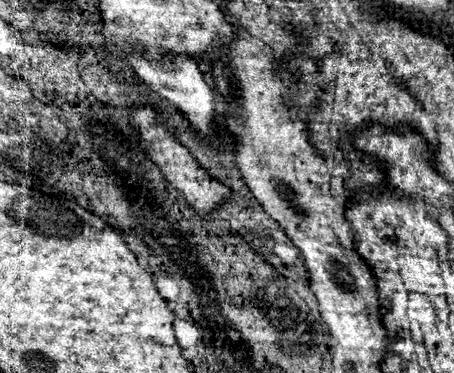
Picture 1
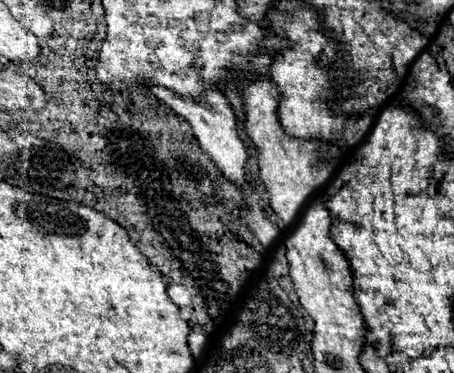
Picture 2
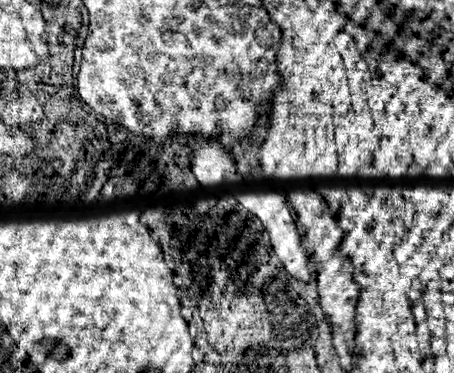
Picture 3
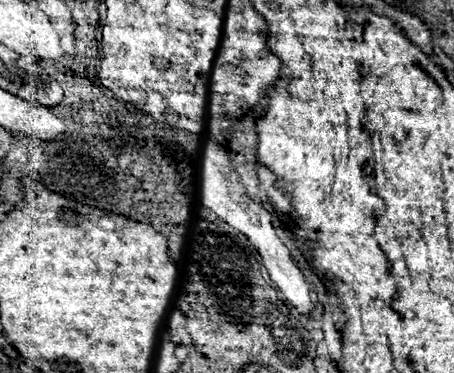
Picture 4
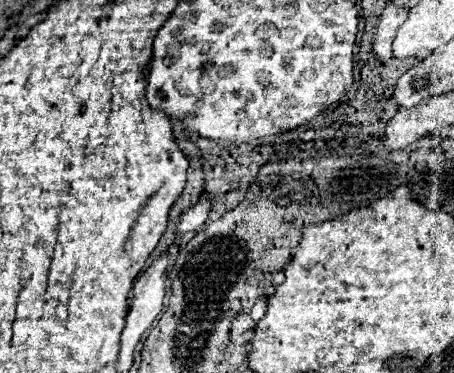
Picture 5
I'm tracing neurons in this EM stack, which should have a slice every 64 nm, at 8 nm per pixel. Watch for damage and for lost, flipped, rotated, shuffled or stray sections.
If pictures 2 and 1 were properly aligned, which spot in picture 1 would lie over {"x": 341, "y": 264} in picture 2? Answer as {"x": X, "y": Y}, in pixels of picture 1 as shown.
{"x": 360, "y": 276}

